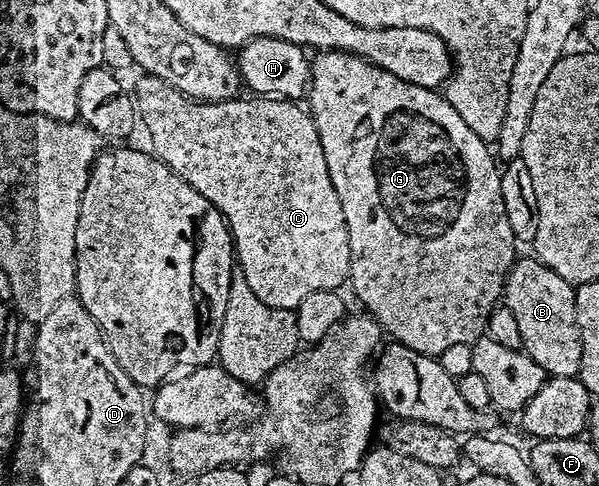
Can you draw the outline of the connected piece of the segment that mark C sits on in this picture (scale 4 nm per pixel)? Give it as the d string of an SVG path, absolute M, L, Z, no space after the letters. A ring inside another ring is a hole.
M141 74L139 78L136 87L134 86L134 98L139 122L142 127L144 123L149 137L152 138L153 148L151 147L151 150L156 158L162 160L175 175L185 179L194 189L198 189L198 193L202 193L202 197L206 197L206 201L212 204L224 222L228 224L228 230L232 236L235 262L258 300L273 309L294 309L300 304L302 297L306 297L306 293L339 288L339 283L348 279L350 241L346 233L346 217L342 217L342 201L338 201L338 193L334 193L334 181L330 181L330 169L326 169L322 141L318 141L318 129L314 125L311 114L299 102L279 97L248 97L252 99L237 97L235 99L219 99L216 103L197 101L188 98L166 81L153 75Z

